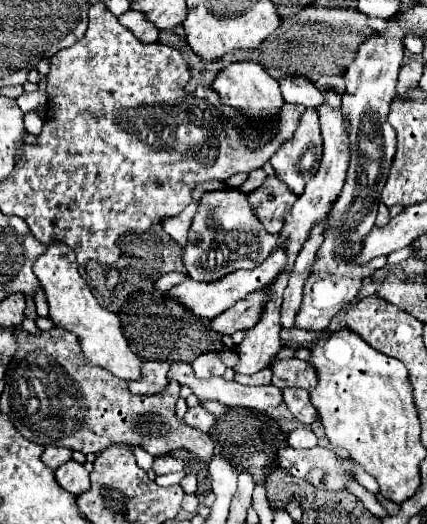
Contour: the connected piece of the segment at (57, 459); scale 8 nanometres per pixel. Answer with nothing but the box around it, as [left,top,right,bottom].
[41,446,71,470]

